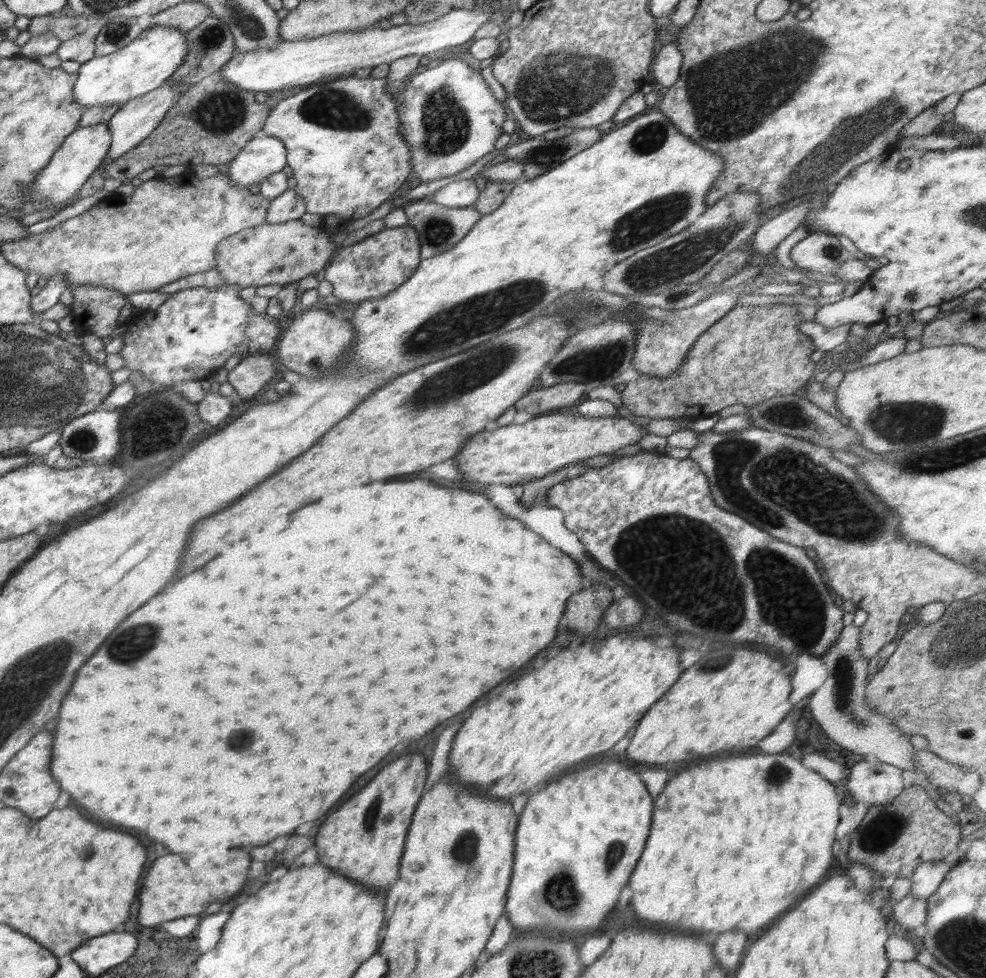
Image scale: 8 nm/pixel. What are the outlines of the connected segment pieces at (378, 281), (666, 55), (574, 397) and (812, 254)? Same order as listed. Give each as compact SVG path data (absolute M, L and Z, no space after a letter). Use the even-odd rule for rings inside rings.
M410 224L394 227L367 236L351 246L347 246L331 258L326 266L324 280L333 286L333 294L343 305L357 305L366 300L380 299L414 274L421 261L419 236Z
M664 45L651 66L654 82L664 88L671 87L679 80L682 64L682 53L675 45Z
M567 382L550 388L530 390L513 405L517 410L542 416L557 410L575 409L576 402L586 392L588 388L582 383Z
M814 232L800 240L790 252L790 260L797 266L828 275L854 258L854 254L844 249L834 234Z

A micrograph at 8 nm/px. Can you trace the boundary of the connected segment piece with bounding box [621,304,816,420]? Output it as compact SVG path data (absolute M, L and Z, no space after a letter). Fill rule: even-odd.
M736 304L722 319L699 335L687 357L683 358L679 372L675 376L662 378L639 374L631 379L621 389L624 406L636 417L695 420L718 414L732 404L740 403L751 407L773 396L799 393L814 374L816 364L810 360L810 355L815 351L812 339L797 329L798 325L804 322L797 312L796 307L787 304L773 307L747 307Z

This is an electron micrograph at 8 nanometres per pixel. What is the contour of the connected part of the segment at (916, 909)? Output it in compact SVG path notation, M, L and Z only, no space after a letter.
M907 895L896 903L893 917L897 928L904 934L912 934L912 930L925 925L927 920L928 900Z

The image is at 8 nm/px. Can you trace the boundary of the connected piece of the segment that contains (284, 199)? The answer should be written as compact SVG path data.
M286 189L269 202L266 223L280 224L300 219L306 214L304 199L294 189Z

